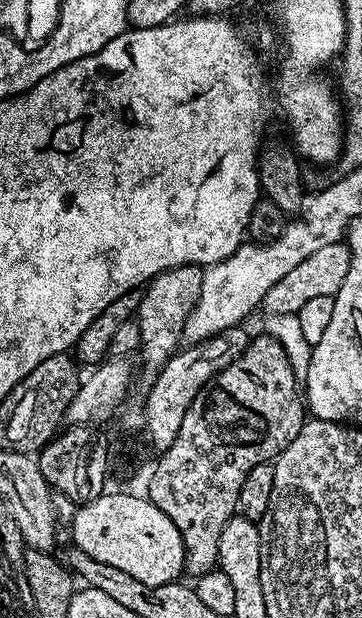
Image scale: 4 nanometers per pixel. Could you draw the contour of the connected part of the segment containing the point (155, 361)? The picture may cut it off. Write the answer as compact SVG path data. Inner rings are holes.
M179 265L173 269L167 269L157 275L153 281L148 282L146 288L141 292L141 305L138 306L134 319L142 331L142 343L138 350L138 357L144 360L144 365L152 375L159 373L164 364L171 359L173 353L181 348L184 328L186 327L187 316L194 309L201 294L204 269L198 265Z

